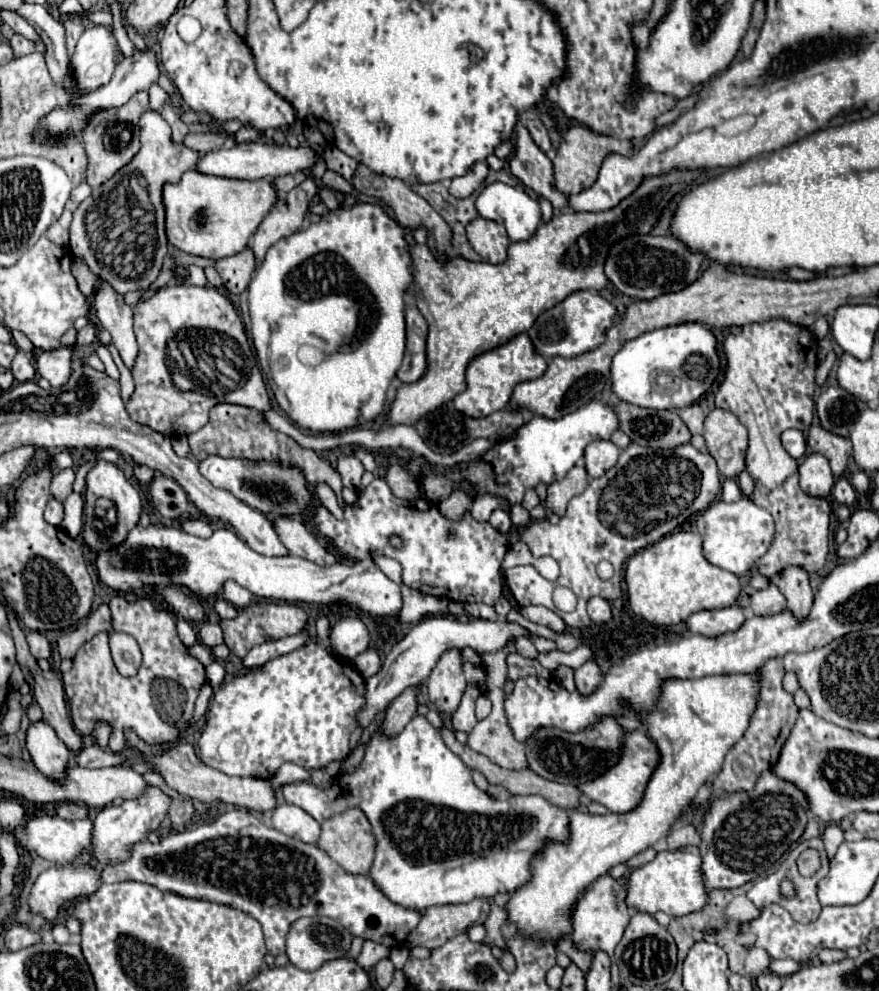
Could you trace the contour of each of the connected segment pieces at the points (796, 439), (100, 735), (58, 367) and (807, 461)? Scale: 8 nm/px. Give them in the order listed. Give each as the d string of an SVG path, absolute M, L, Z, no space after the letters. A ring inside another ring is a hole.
M786 430L782 434L782 444L788 450L788 454L796 460L800 460L806 454L806 438L802 430Z
M98 724L92 736L94 736L94 740L96 740L96 744L100 748L106 748L108 746L108 736L110 736L110 728L106 724Z
M60 346L56 350L48 350L48 352L40 352L38 358L36 358L36 364L38 364L38 374L42 378L46 378L52 388L58 388L58 386L64 386L70 378L70 356L74 352L76 346L72 348L66 348L66 346Z
M808 454L800 464L800 488L814 498L828 498L834 486L834 474L822 454Z

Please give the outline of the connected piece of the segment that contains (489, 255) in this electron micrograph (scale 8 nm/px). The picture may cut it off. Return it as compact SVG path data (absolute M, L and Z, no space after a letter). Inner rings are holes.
M476 218L466 228L468 240L472 248L480 254L480 258L488 264L502 264L508 258L508 234L506 228L498 222Z

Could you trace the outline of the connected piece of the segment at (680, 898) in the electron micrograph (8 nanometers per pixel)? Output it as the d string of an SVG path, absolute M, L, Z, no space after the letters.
M684 846L676 852L658 852L652 862L632 870L626 904L648 914L656 914L658 910L666 912L668 916L686 916L692 912L700 912L708 904L700 850L696 846Z

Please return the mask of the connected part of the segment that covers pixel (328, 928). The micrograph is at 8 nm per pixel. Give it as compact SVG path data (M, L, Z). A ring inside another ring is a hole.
M314 916L314 918L300 918L292 924L286 940L286 954L294 966L300 970L316 970L328 960L348 958L350 956L352 934L336 920L328 916Z

